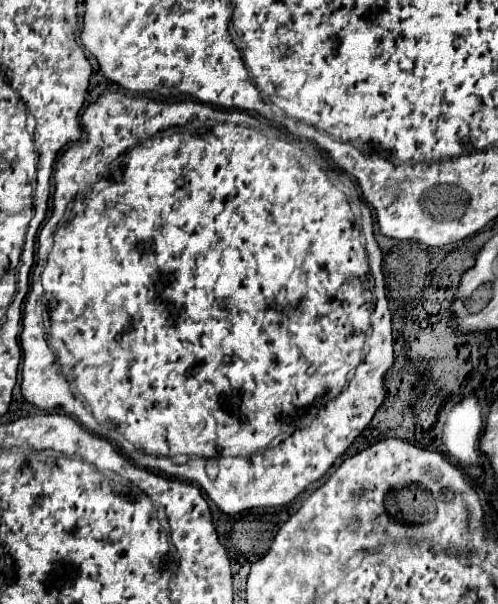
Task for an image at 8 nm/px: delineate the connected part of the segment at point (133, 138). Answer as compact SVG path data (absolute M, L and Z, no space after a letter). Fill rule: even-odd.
M106 91L106 93L104 93L104 95L102 95L102 97L100 97L100 99L98 99L98 101L96 101L96 103L92 103L92 105L88 105L88 107L86 107L86 111L84 111L84 113L82 113L82 125L84 125L84 139L80 139L80 141L78 141L78 143L76 143L76 145L72 145L72 147L70 147L70 149L68 149L68 151L66 151L66 153L64 153L64 155L62 155L62 157L60 157L60 159L58 159L58 163L56 163L56 173L54 173L54 199L52 199L52 203L54 203L54 205L52 205L52 215L50 215L50 219L48 219L48 221L46 221L46 223L44 223L44 227L42 227L42 231L40 231L40 235L38 235L38 253L36 253L36 255L35 255L35 266L34 266L34 269L33 269L33 271L32 271L32 274L31 274L31 281L32 281L32 282L31 282L31 283L30 283L30 291L28 291L28 295L26 295L26 301L24 301L24 313L22 313L22 333L20 333L20 347L22 347L22 395L24 395L24 399L26 399L26 401L28 401L28 403L32 403L32 405L36 405L36 407L38 407L38 409L60 409L60 411L64 411L64 413L68 413L68 415L72 415L72 417L76 417L76 419L78 419L78 421L80 421L80 423L82 423L82 425L84 425L84 427L86 427L86 428L87 428L87 429L90 429L90 431L96 431L96 429L98 429L98 427L100 427L100 425L98 425L98 421L100 421L100 424L101 424L101 423L106 423L106 419L108 419L108 421L110 421L110 423L112 423L112 425L114 425L114 427L116 427L116 429L118 429L118 433L120 433L120 435L122 435L122 437L126 437L126 439L128 439L128 441L130 441L130 443L132 443L132 445L138 445L138 449L146 449L146 453L142 453L142 451L128 451L128 457L130 457L130 459L132 459L132 461L134 461L134 463L138 463L138 465L140 465L140 467L144 467L144 469L150 469L150 471L152 471L152 472L153 472L153 473L158 473L158 474L160 474L160 475L162 475L162 476L165 476L165 477L172 477L172 479L174 479L174 478L176 478L176 479L180 479L180 480L181 480L181 481L190 481L190 483L194 483L194 485L198 485L198 487L200 487L200 489L204 489L204 493L206 493L206 495L208 495L208 497L210 497L210 499L212 499L212 501L214 501L214 503L216 503L216 507L218 507L218 509L220 509L220 511L222 511L222 513L226 513L226 515L236 515L236 513L240 513L240 511L246 511L246 509L254 509L254 507L278 507L278 505L286 505L286 503L290 503L290 501L292 501L292 499L294 499L294 497L296 497L296 495L298 495L298 493L302 493L302 491L304 491L304 489L306 489L306 487L308 487L308 485L310 485L310 483L314 483L314 481L318 481L318 479L320 479L320 477L322 477L322 475L324 475L324 473L326 473L326 471L328 471L328 469L330 469L330 467L332 467L332 463L334 463L334 461L336 461L336 459L338 459L338 457L340 457L340 455L342 455L342 453L344 453L344 451L346 451L346 449L348 449L348 447L350 447L350 445L352 445L352 441L354 441L354 439L356 439L356 437L358 437L358 435L360 435L360 433L362 433L362 431L364 431L364 429L366 429L366 427L368 427L368 423L370 423L370 421L372 421L372 417L374 417L374 413L376 413L376 409L378 409L378 407L380 407L380 405L382 405L382 401L384 401L384 397L386 397L386 389L384 389L384 375L386 375L386 371L388 371L388 369L390 369L390 367L392 367L392 363L394 363L394 349L392 349L392 315L390 315L390 309L388 309L388 299L386 299L386 289L384 289L384 273L382 273L382 251L380 251L380 247L378 247L378 243L376 243L376 239L374 239L374 235L372 235L372 213L370 213L370 209L368 209L368 205L367 205L367 204L366 204L366 202L365 202L365 201L364 201L364 200L363 200L363 199L362 199L362 197L361 197L361 195L360 195L360 192L359 192L359 190L358 190L358 187L357 187L357 186L356 186L356 184L355 184L355 182L353 182L353 181L352 181L352 179L351 179L351 178L350 178L350 177L349 177L349 176L347 176L347 175L345 175L345 174L344 174L344 173L341 173L341 172L339 172L339 171L337 171L337 172L335 172L335 171L334 171L334 172L333 172L333 171L332 171L332 170L330 170L330 169L328 169L328 164L327 164L327 158L326 158L326 157L325 157L325 155L324 155L324 154L322 154L322 153L321 153L321 152L320 152L320 151L318 151L318 150L315 150L315 149L314 149L314 150L313 150L313 148L311 148L311 147L310 147L310 151L306 151L306 150L302 150L302 148L301 148L301 149L300 149L300 146L299 146L299 145L300 145L300 143L301 143L301 144L302 144L302 143L303 143L303 142L300 142L300 141L299 141L299 140L298 140L298 142L297 142L297 141L296 141L296 140L292 140L292 139L290 139L290 140L286 140L286 139L288 139L288 137L284 137L284 135L280 135L280 131L279 131L279 130L278 130L278 129L277 129L277 128L275 128L275 127L272 127L272 126L270 126L270 125L268 125L268 124L263 124L263 126L260 126L260 127L258 127L258 119L254 119L254 117L250 117L250 115L248 115L248 113L244 113L244 111L234 111L234 109L232 109L232 111L224 111L224 109L218 109L218 107L212 107L212 105L206 105L206 103L200 103L200 101L194 101L194 99L186 99L186 101L176 101L176 103L160 103L160 101L152 101L152 99L146 99L146 97L134 97L134 95L130 95L130 97L128 97L128 95L126 95L126 93L120 93L120 91ZM76 195L78 195L78 199L76 199L76 201L74 201L74 203L72 203L72 213L70 213L70 219L68 219L68 221L64 221L64 223L62 223L62 225L60 225L60 227L58 227L58 223L60 223L60 221L62 221L62 217L64 217L64 213L66 213L66 207L68 207L68 203L70 203L70 201L72 201L72 199L74 199L74 197L76 197ZM174 455L188 455L188 457L192 457L192 459L188 459L188 461L186 461L186 463L174 463L174 461L172 461L172 459L168 459L168 457L174 457ZM204 457L206 457L206 459L218 459L218 457L222 457L222 459L220 459L220 475L218 475L218 479L216 479L216 481L210 481L210 479L208 479L208 477L206 477L206 471L204 471L204 463L206 463L206 459L204 459Z

